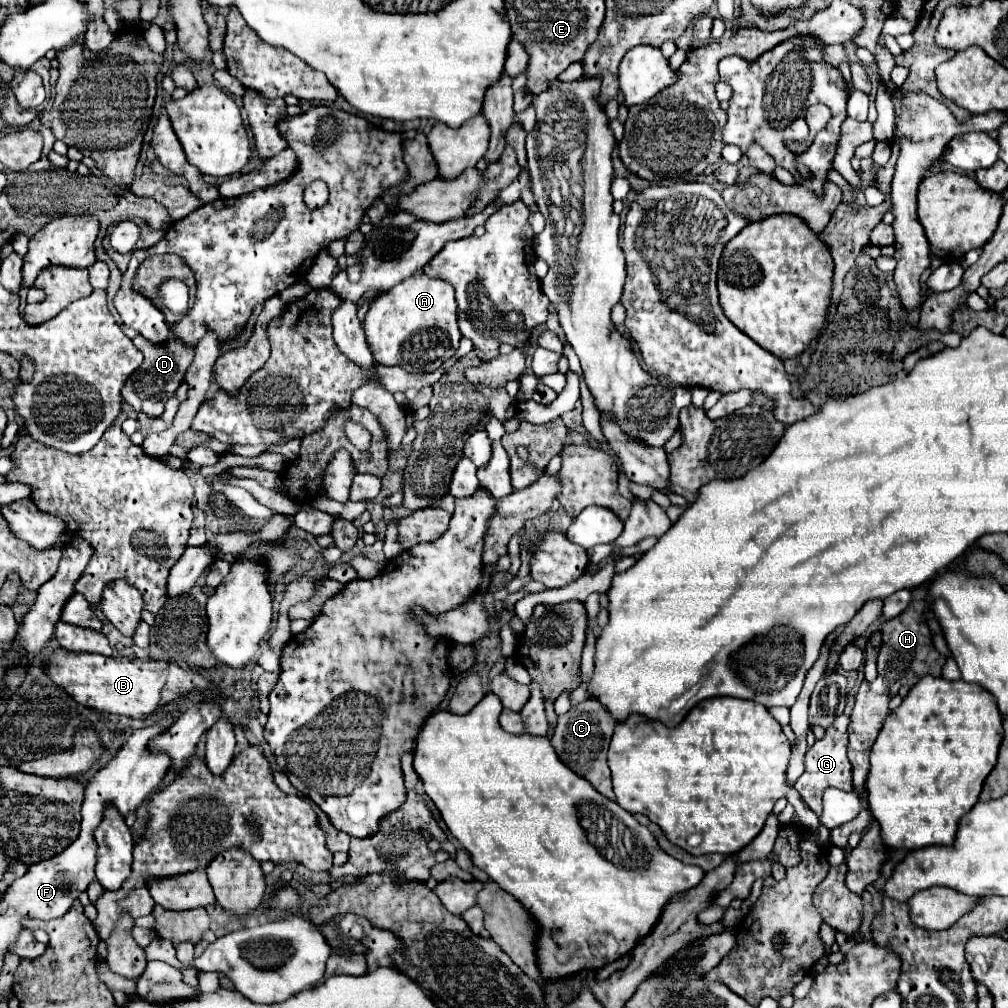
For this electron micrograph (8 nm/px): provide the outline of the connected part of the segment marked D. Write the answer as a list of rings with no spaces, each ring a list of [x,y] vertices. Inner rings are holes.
[[[142,336],[134,338],[134,346],[144,354],[144,362],[132,376],[128,376],[128,384],[124,384],[122,388],[122,398],[136,412],[158,418],[164,412],[166,400],[172,398],[176,388],[184,382],[186,370],[194,360],[194,348],[184,348],[184,344],[180,344],[180,340],[176,338],[168,340],[168,344],[148,344],[148,340],[144,340]]]

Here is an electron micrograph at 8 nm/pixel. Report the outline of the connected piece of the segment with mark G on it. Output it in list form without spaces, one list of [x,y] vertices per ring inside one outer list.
[[[840,714],[834,724],[830,728],[826,728],[826,734],[824,738],[816,740],[814,746],[806,752],[806,770],[804,774],[796,780],[794,788],[800,792],[802,800],[810,806],[810,810],[820,818],[822,816],[822,794],[828,786],[834,786],[834,788],[840,788],[840,790],[846,790],[850,792],[854,786],[852,786],[852,766],[850,766],[850,760],[847,756],[848,745],[848,716],[846,714]]]

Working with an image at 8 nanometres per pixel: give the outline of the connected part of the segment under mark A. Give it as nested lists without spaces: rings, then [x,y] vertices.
[[[424,272],[412,274],[404,282],[396,284],[394,288],[382,292],[376,296],[370,304],[370,310],[364,318],[364,332],[370,344],[370,350],[374,354],[374,360],[382,366],[402,366],[406,372],[432,372],[442,366],[448,358],[454,356],[460,342],[460,330],[456,324],[456,300],[452,286],[438,278],[428,278]]]

